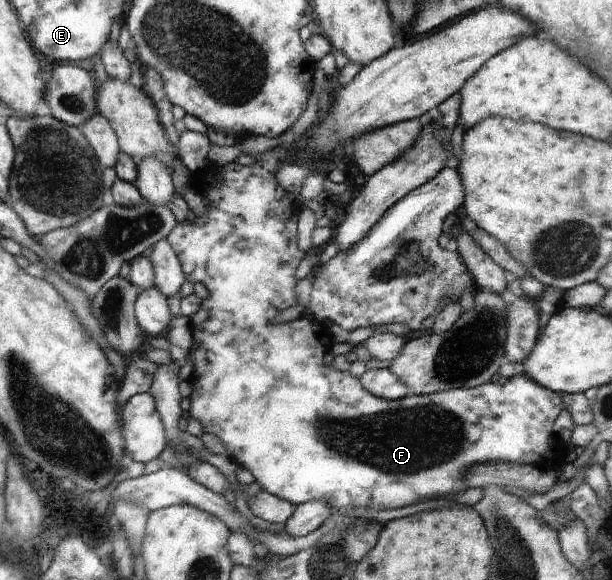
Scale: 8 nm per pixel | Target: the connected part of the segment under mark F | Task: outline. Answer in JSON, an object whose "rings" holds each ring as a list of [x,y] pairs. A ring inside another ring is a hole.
{"rings":[[[274,147],[268,151],[264,151],[263,153],[258,153],[254,155],[255,161],[251,165],[241,165],[238,163],[229,163],[227,165],[223,165],[223,167],[211,164],[209,167],[194,169],[191,171],[191,178],[190,185],[194,188],[194,191],[198,192],[201,196],[205,197],[205,199],[209,199],[210,201],[210,210],[201,217],[195,217],[194,221],[188,221],[187,219],[183,222],[176,222],[175,227],[171,230],[171,233],[166,237],[166,240],[169,242],[169,245],[173,248],[173,251],[178,255],[179,263],[181,264],[181,269],[183,269],[183,273],[185,279],[187,281],[191,281],[191,283],[203,283],[205,287],[209,290],[209,297],[207,299],[203,299],[201,301],[200,307],[189,317],[191,335],[193,336],[193,340],[191,342],[191,346],[187,347],[187,360],[189,360],[193,364],[193,372],[191,378],[188,380],[186,384],[186,397],[187,397],[187,405],[186,405],[186,416],[188,418],[197,419],[202,424],[203,433],[210,433],[214,434],[216,437],[219,437],[219,441],[223,443],[225,449],[227,449],[230,459],[233,462],[236,462],[239,466],[245,467],[245,469],[249,469],[255,477],[255,482],[257,482],[260,487],[265,490],[267,493],[273,494],[274,496],[279,497],[279,499],[287,500],[289,503],[292,503],[295,507],[300,506],[301,504],[307,501],[325,501],[325,503],[329,503],[331,507],[333,507],[333,512],[335,513],[338,509],[347,509],[347,507],[370,507],[375,511],[384,510],[384,509],[397,509],[398,507],[405,507],[406,505],[417,504],[421,501],[429,500],[430,498],[443,498],[444,494],[451,494],[456,493],[459,491],[464,491],[466,488],[469,488],[469,484],[465,483],[465,475],[469,473],[469,467],[477,464],[483,463],[531,463],[531,464],[539,464],[539,461],[542,458],[547,458],[552,455],[559,455],[562,453],[561,449],[561,440],[557,438],[553,432],[553,423],[557,417],[559,417],[559,413],[563,411],[564,405],[562,402],[562,394],[557,393],[555,391],[551,391],[551,389],[547,387],[543,387],[537,383],[537,381],[533,381],[533,379],[529,378],[529,375],[525,375],[525,373],[517,374],[507,381],[507,383],[501,385],[498,383],[484,383],[480,386],[474,388],[455,388],[452,390],[442,391],[442,392],[435,392],[431,394],[423,394],[423,395],[409,395],[404,397],[403,399],[389,401],[387,399],[381,399],[381,397],[377,397],[377,395],[373,395],[369,393],[363,385],[361,385],[361,381],[359,377],[355,377],[349,371],[339,371],[332,367],[331,365],[325,365],[323,361],[323,347],[321,345],[322,340],[322,332],[325,330],[325,326],[322,322],[318,322],[312,318],[307,316],[298,317],[292,321],[288,321],[285,323],[278,323],[276,324],[277,315],[281,313],[281,311],[287,309],[287,307],[291,307],[296,304],[296,296],[294,295],[294,287],[297,285],[297,277],[295,277],[295,270],[299,267],[301,260],[306,255],[305,252],[301,251],[297,245],[297,221],[299,217],[299,210],[301,207],[295,203],[294,199],[290,199],[285,192],[285,190],[278,185],[278,182],[275,177],[276,170],[283,166],[285,163],[291,162],[292,153],[286,152],[285,149],[282,147]],[[208,175],[212,175],[216,180],[215,187],[207,187],[201,183],[203,177],[207,177]]]}

